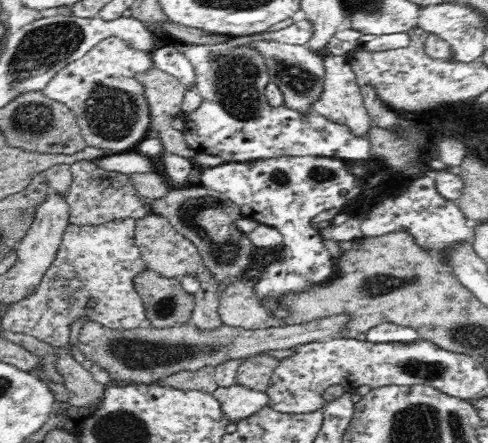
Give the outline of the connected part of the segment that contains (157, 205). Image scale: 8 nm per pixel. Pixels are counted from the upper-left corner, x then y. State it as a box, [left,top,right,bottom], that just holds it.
[143,185,255,294]

